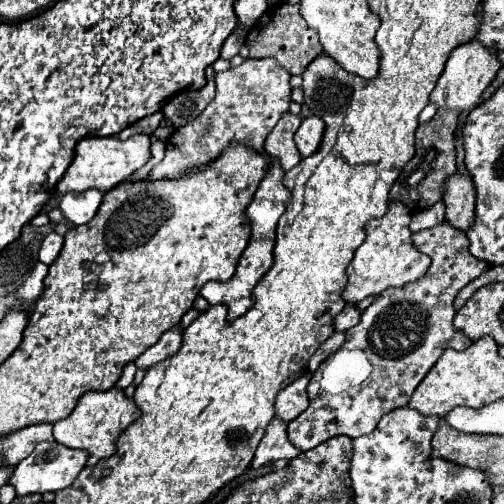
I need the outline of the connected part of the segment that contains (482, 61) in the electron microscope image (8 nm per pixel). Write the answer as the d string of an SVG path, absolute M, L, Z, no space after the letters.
M472 38L472 42L462 44L458 48L452 50L446 68L440 76L440 80L436 82L436 88L430 94L430 100L438 106L438 108L448 108L448 110L458 110L458 112L470 112L478 106L482 92L490 86L490 82L496 78L496 72L500 70L500 60L498 60L498 52L488 52L482 44L476 44L476 40Z

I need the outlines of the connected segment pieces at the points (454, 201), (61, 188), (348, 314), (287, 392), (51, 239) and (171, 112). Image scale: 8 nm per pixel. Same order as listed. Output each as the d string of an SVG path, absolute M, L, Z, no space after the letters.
M454 172L452 180L444 184L444 206L446 206L446 222L454 228L468 230L474 222L474 196L476 188L470 176L462 172Z
M136 134L128 140L118 138L84 138L74 148L74 160L68 166L66 174L56 184L56 192L60 196L74 192L86 192L90 188L96 188L100 192L108 192L120 182L128 180L138 168L142 168L150 160L150 138L146 134Z
M346 304L342 312L336 314L336 320L332 322L334 324L334 332L346 332L350 330L352 326L356 326L360 320L360 310L356 306L350 306Z
M304 374L276 396L276 418L288 424L308 408L308 394L306 394L308 380L310 374Z
M50 232L50 234L42 240L42 246L40 246L40 252L38 252L38 260L50 266L50 264L56 260L56 256L60 254L62 244L64 244L64 238L62 238L60 234L56 234L56 232Z
M212 66L206 68L206 86L200 90L184 90L176 94L168 104L162 108L162 114L174 124L174 128L180 128L194 120L214 98L214 70Z

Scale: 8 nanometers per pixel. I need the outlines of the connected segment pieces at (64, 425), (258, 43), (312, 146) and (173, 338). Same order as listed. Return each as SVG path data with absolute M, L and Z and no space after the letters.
M112 388L106 392L88 392L78 400L78 406L70 416L58 420L54 424L54 440L64 444L66 448L80 448L88 452L88 466L96 466L100 460L106 460L116 454L118 436L138 420L140 410L132 398L128 398L122 390Z
M276 2L264 12L256 26L250 28L246 36L246 46L250 48L250 58L276 58L292 74L302 74L304 68L316 56L324 54L324 48L320 48L316 32L312 32L306 20L300 16L300 4L288 2Z
M308 116L306 120L302 120L302 126L298 128L294 142L300 154L306 158L320 148L322 136L324 136L324 120L320 116Z
M174 326L172 330L164 332L162 338L154 346L150 346L144 354L140 354L134 360L134 364L136 364L136 368L148 370L150 366L154 366L154 364L166 360L168 356L176 354L178 348L180 348L180 344L182 344L182 328L180 326Z

